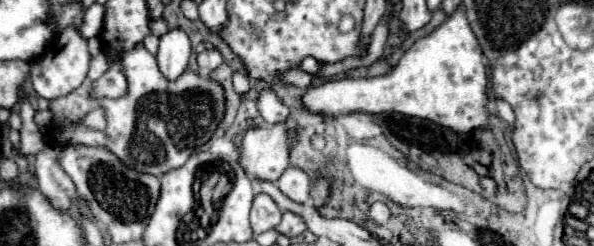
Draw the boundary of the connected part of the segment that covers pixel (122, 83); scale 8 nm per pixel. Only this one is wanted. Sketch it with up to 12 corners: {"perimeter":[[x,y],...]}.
{"perimeter":[[113,64],[91,84],[93,98],[127,94],[127,80]]}

